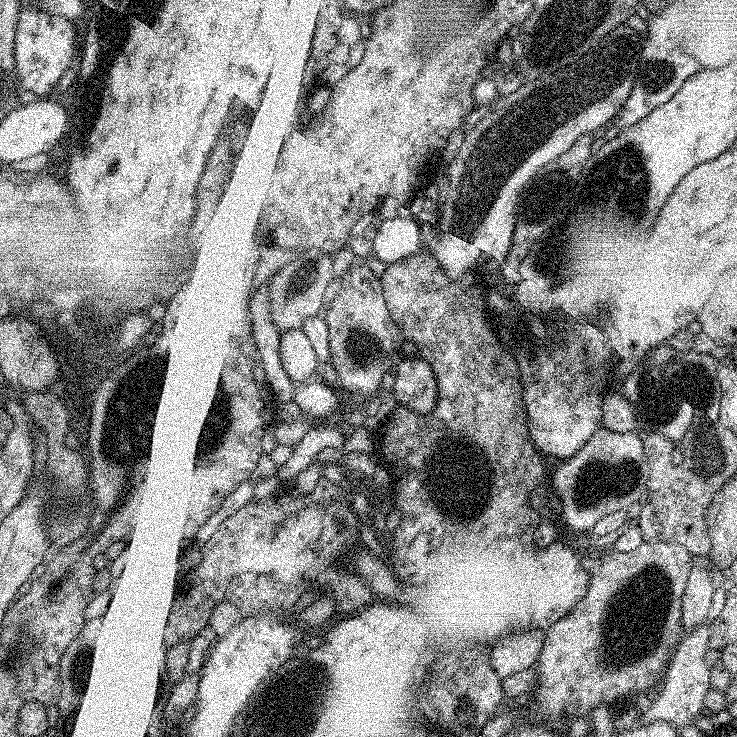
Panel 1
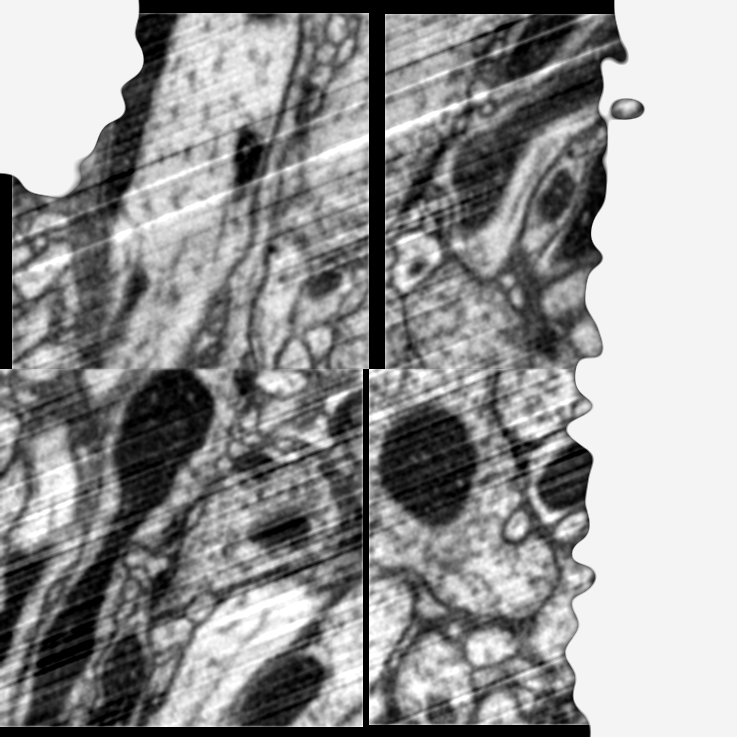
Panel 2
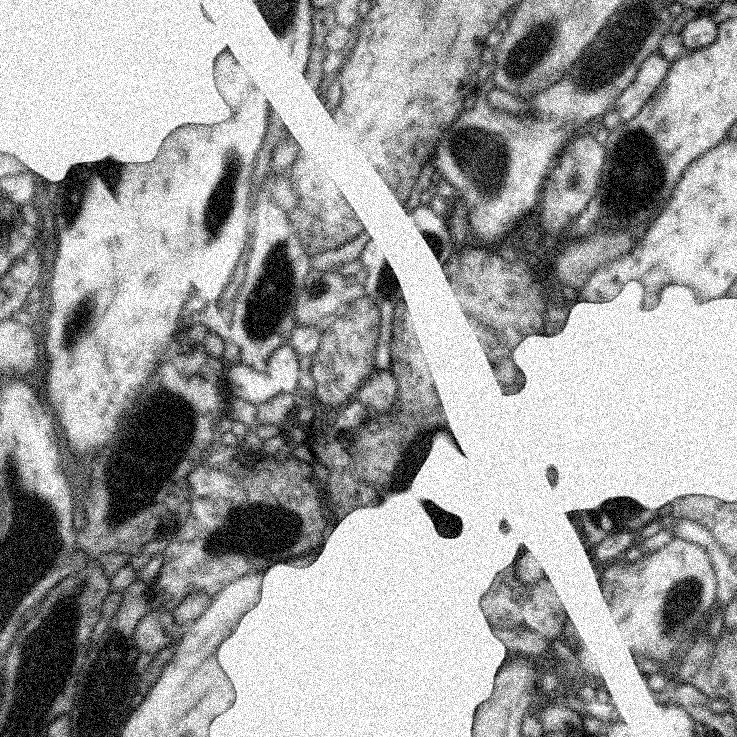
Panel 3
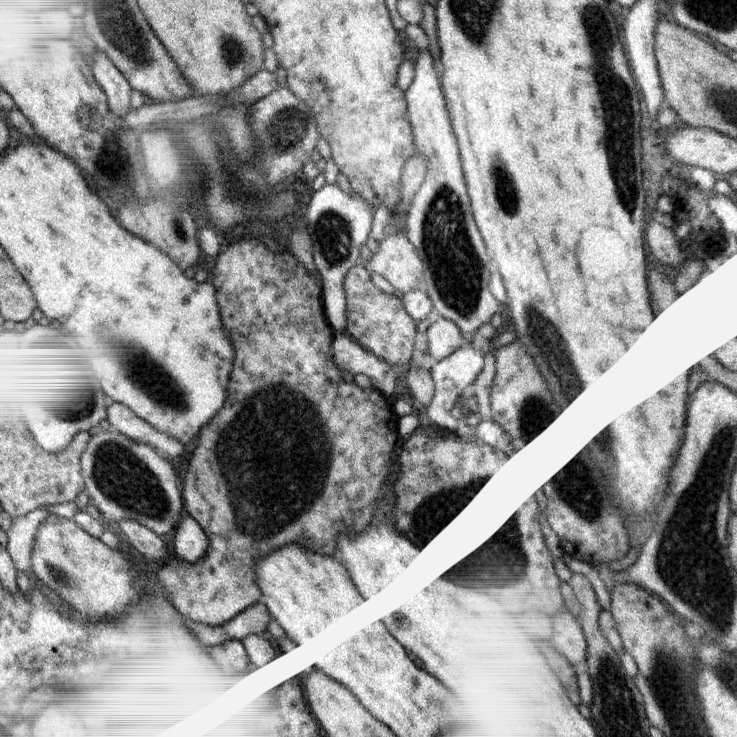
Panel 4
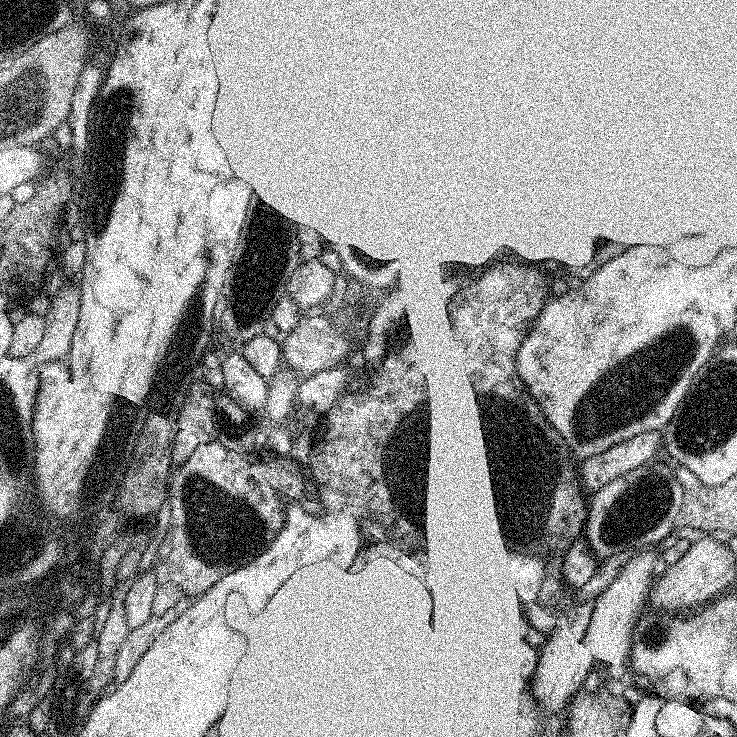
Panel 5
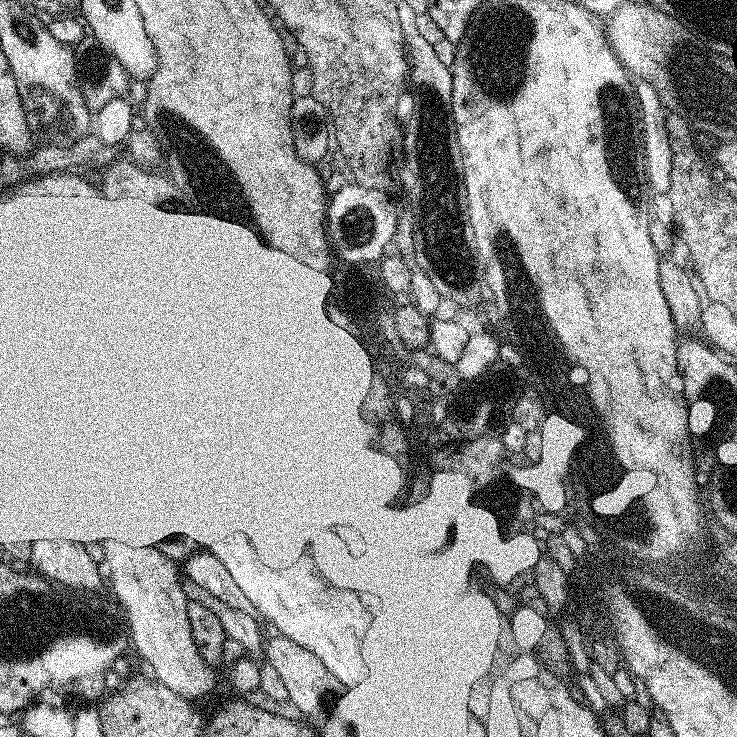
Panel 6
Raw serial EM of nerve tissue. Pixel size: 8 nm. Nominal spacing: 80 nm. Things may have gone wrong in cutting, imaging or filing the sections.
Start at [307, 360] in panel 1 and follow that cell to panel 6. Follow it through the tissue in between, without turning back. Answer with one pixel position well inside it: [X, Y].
[450, 338]

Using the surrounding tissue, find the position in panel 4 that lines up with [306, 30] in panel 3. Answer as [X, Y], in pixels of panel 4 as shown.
[440, 7]

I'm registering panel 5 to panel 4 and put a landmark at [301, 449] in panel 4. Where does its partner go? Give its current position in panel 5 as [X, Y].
[416, 466]

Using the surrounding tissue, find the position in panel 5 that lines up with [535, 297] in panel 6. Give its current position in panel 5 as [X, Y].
[187, 307]

